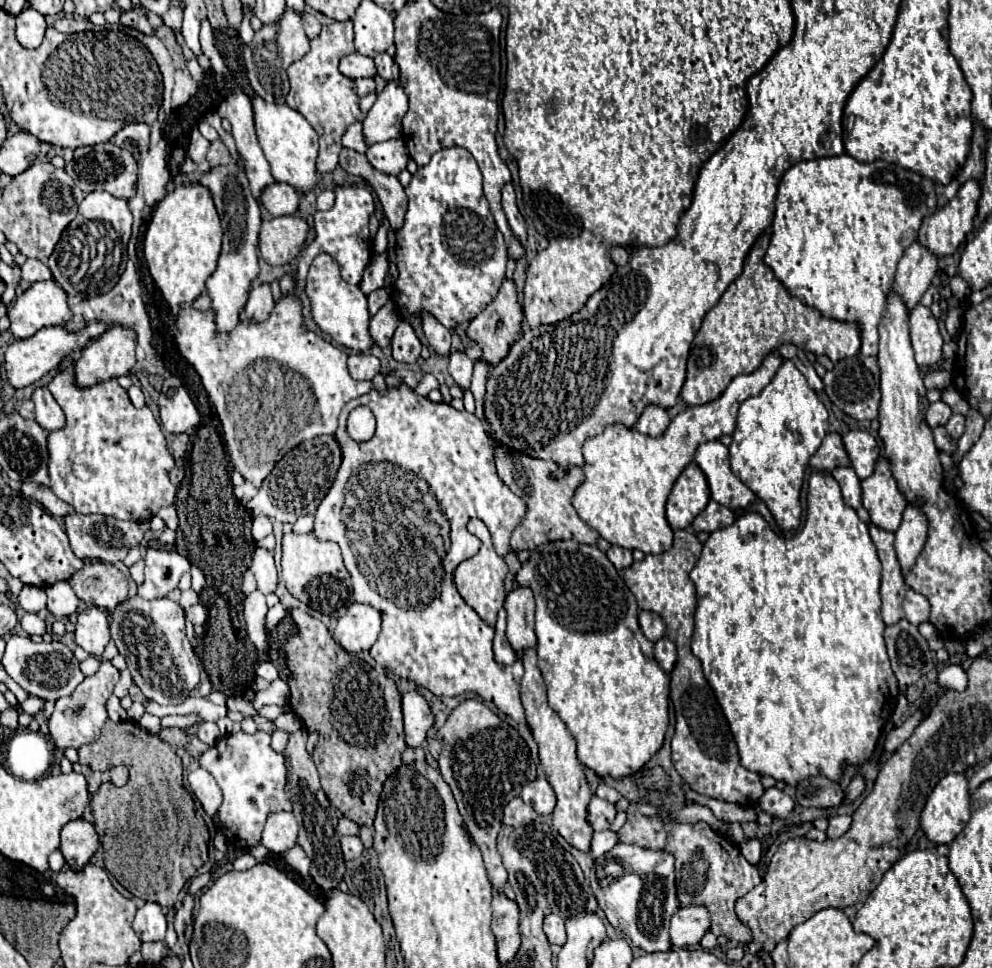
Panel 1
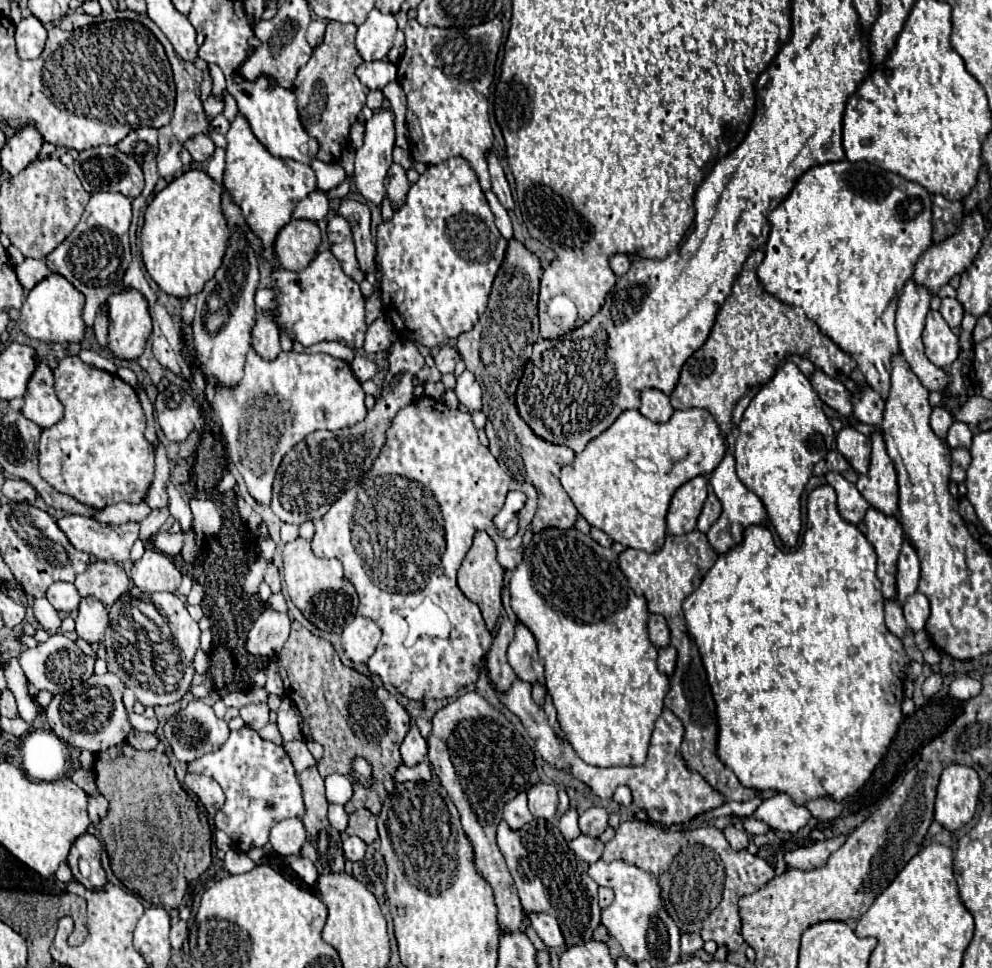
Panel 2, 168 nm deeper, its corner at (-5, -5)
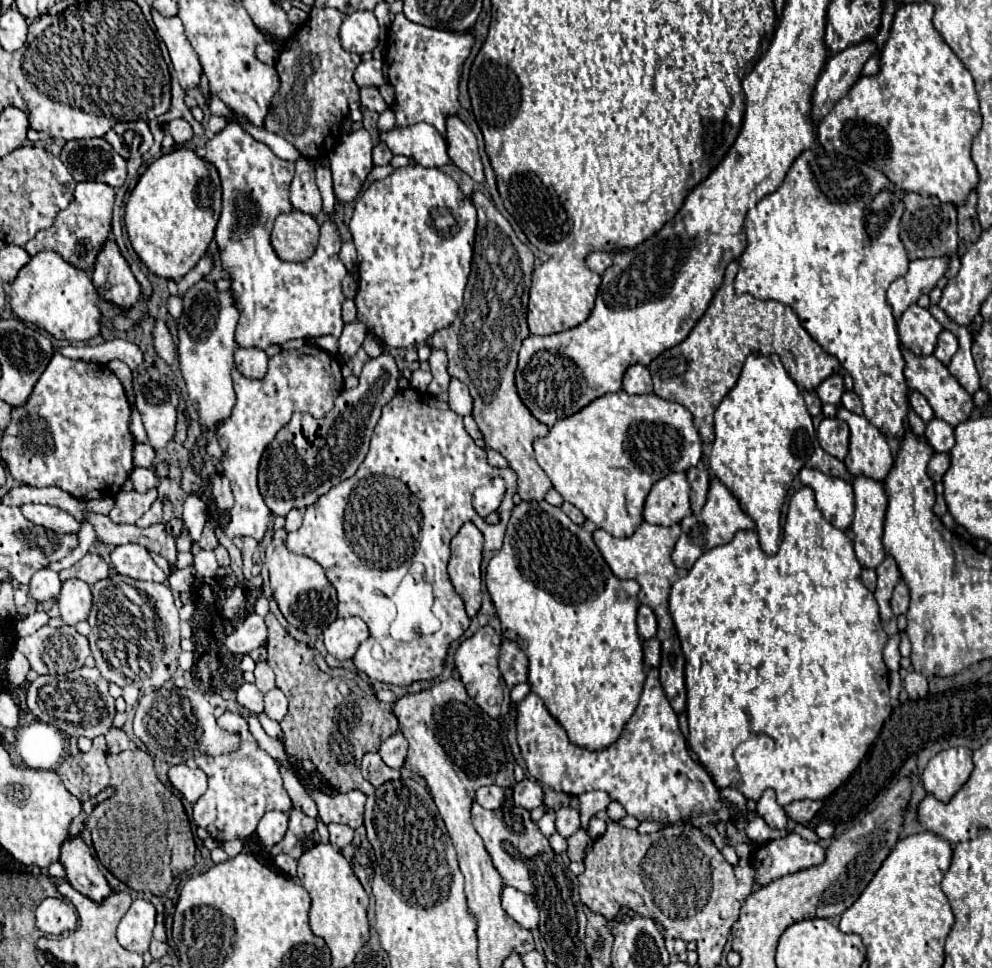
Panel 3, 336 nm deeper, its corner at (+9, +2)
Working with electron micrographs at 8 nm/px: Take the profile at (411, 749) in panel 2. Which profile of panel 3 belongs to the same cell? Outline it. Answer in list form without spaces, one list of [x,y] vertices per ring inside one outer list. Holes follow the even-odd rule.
[[[396,733],[392,735],[390,739],[386,739],[382,745],[380,745],[380,757],[382,761],[392,767],[392,769],[400,769],[406,761],[406,749],[408,749],[408,741],[404,739],[402,733]]]

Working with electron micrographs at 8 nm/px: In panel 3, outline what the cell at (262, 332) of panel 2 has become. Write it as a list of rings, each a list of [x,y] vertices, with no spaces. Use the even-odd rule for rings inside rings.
[[[238,347],[234,353],[236,369],[248,379],[262,379],[268,369],[268,357],[260,349],[242,349]]]

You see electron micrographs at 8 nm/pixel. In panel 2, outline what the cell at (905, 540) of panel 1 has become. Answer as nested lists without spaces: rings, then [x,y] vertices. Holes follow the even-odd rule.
[[[904,540],[900,558],[898,558],[898,604],[902,606],[908,596],[912,596],[918,590],[918,580],[920,580],[920,560],[916,556],[914,546]]]

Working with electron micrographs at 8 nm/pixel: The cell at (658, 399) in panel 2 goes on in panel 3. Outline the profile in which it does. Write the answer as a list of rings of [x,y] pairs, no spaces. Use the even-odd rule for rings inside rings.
[[[642,363],[630,365],[624,373],[624,381],[622,381],[622,389],[628,395],[644,395],[644,393],[652,393],[652,379],[648,369]]]

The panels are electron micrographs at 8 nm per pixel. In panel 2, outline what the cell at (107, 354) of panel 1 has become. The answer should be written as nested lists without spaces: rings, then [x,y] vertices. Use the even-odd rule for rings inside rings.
[[[122,290],[108,300],[108,352],[120,360],[138,360],[152,332],[148,304],[140,292]]]

